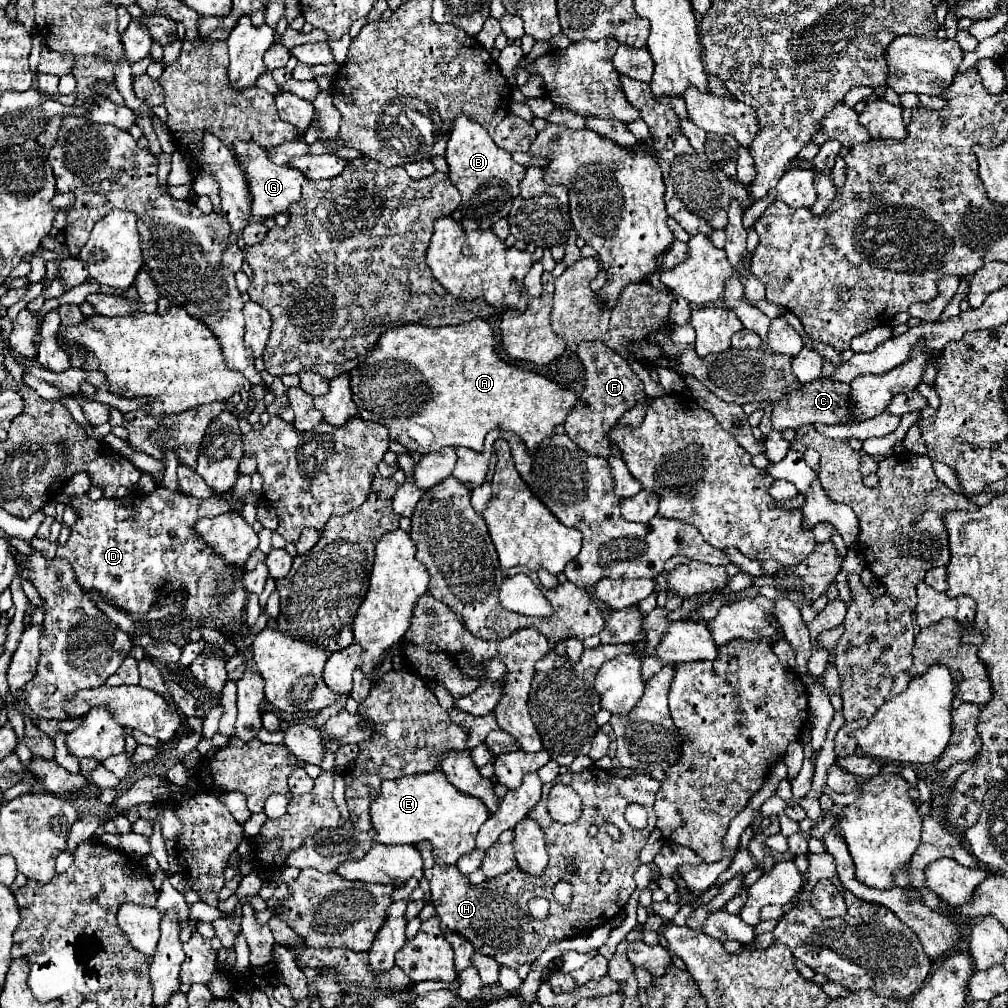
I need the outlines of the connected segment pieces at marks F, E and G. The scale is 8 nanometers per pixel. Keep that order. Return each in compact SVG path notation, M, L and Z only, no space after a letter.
M602 341L580 343L576 353L586 371L586 385L584 385L584 391L582 391L576 407L568 413L564 427L566 427L566 433L570 435L570 439L576 445L580 445L584 451L588 451L596 457L608 459L610 443L606 439L606 433L618 423L618 419L628 409L632 409L634 405L638 405L646 399L644 383L630 369L628 361L624 361L624 357L620 357L618 353L612 353L612 349L608 349Z
M432 771L424 775L408 775L408 777L384 781L380 795L370 803L370 817L372 817L372 829L376 831L374 835L376 843L414 847L422 841L430 841L436 853L436 861L440 861L440 865L454 865L458 857L470 853L476 847L476 833L480 825L488 819L488 809L476 797L456 791L456 787L450 785L450 781L442 771Z
M236 141L234 143L234 157L240 161L240 167L244 169L246 177L248 177L248 191L252 193L252 209L250 213L256 217L272 217L280 211L288 211L288 207L296 201L300 201L302 193L302 183L306 181L306 177L292 167L286 165L274 165L268 159L268 153L264 147L256 145L256 143L244 143L244 141Z

